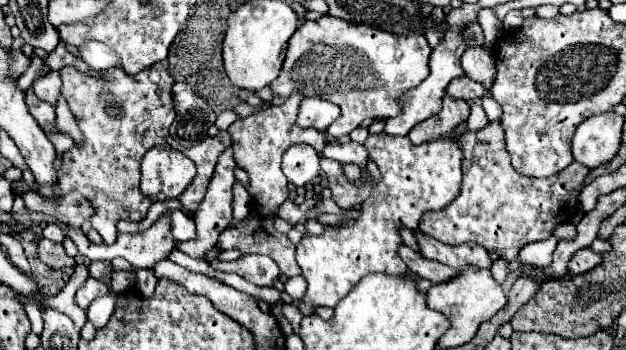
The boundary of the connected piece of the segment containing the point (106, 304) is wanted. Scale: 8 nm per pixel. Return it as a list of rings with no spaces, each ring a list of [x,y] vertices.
[[[107,297],[107,299],[99,299],[101,305],[91,305],[87,309],[87,315],[89,315],[89,321],[95,325],[95,329],[101,329],[109,322],[113,311],[115,311],[115,305],[113,305],[113,297]]]

